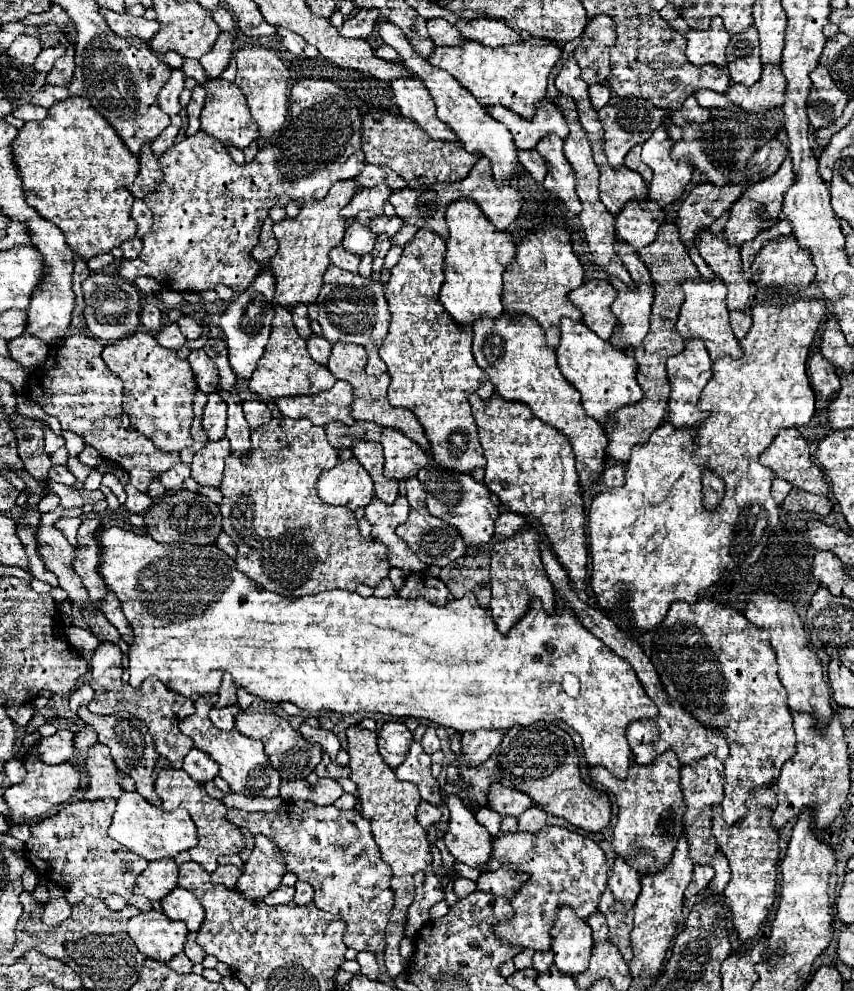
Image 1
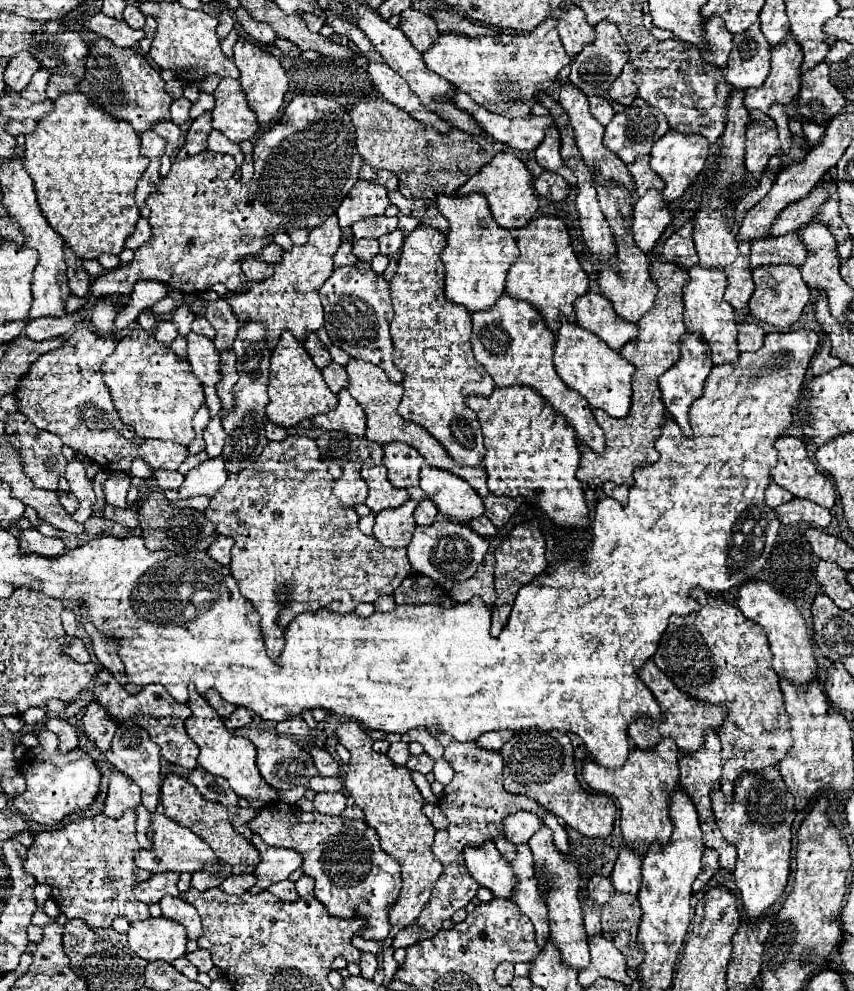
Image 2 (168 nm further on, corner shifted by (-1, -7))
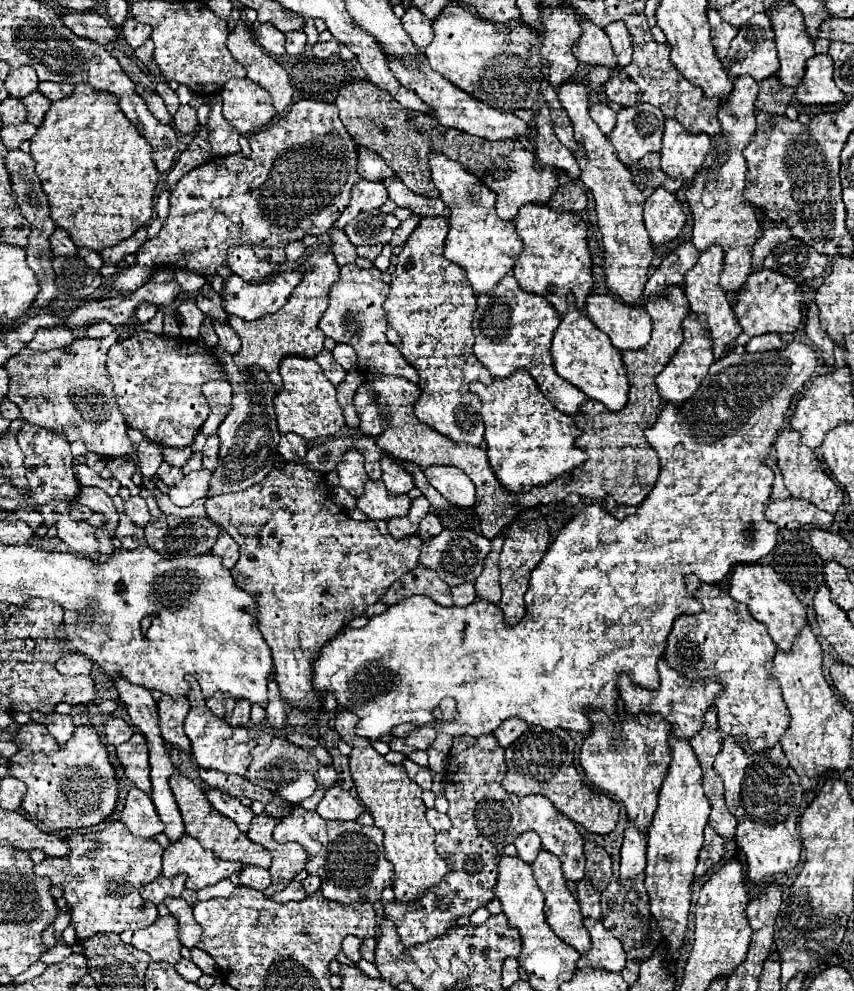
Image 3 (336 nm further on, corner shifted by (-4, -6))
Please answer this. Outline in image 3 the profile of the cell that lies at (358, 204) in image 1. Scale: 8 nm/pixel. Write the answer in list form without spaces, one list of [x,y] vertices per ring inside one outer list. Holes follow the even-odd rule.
[[[359,180],[353,188],[351,188],[351,202],[345,208],[345,212],[339,216],[339,220],[333,224],[335,228],[343,228],[345,224],[349,224],[349,220],[353,220],[357,214],[361,212],[369,212],[379,208],[383,202],[387,200],[387,192],[385,186],[381,182],[367,182],[367,180]]]

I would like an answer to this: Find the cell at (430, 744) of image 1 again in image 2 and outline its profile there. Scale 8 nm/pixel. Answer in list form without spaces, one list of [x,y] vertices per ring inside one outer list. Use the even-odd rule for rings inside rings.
[[[422,753],[422,755],[412,755],[410,759],[408,759],[408,763],[406,763],[406,767],[410,769],[410,771],[420,771],[420,773],[428,773],[428,771],[432,771],[432,767],[434,767],[434,759],[430,759],[430,755],[428,753]]]

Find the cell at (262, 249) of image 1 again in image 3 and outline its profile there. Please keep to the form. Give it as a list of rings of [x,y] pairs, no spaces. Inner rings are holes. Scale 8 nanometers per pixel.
[[[241,244],[241,246],[231,246],[227,252],[227,264],[229,268],[241,276],[245,282],[259,282],[269,278],[271,274],[275,274],[275,270],[279,268],[277,264],[269,264],[265,260],[259,260],[253,252],[253,248],[249,244]]]

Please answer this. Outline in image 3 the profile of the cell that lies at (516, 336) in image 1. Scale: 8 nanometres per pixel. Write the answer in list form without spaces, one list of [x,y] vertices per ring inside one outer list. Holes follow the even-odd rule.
[[[513,274],[501,278],[501,282],[485,294],[477,296],[477,310],[473,316],[473,334],[475,334],[475,356],[491,372],[493,378],[507,378],[517,368],[529,370],[541,392],[555,404],[563,414],[577,416],[579,406],[585,402],[585,394],[557,376],[551,362],[551,336],[561,322],[561,314],[537,294],[527,294],[521,290]]]

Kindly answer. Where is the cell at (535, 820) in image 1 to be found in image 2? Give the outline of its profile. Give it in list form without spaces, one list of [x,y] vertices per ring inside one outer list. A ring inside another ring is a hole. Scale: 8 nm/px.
[[[542,823],[542,827],[530,837],[528,841],[532,855],[534,855],[534,867],[546,867],[548,877],[552,879],[546,903],[548,903],[548,917],[550,917],[550,941],[558,949],[562,961],[578,971],[586,969],[590,965],[588,957],[588,937],[582,925],[582,907],[578,901],[578,889],[580,889],[580,877],[572,861],[564,861],[564,857],[558,853],[554,841],[552,841],[552,829]]]

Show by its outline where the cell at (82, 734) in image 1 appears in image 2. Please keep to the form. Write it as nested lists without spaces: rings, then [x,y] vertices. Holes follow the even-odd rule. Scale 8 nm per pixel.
[[[96,701],[88,703],[86,713],[82,717],[82,725],[84,725],[84,735],[88,737],[88,741],[92,741],[102,753],[106,753],[114,737],[116,723],[108,719],[104,709]]]

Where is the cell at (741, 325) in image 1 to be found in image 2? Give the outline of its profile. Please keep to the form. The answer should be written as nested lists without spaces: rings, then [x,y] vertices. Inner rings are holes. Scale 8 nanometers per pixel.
[[[738,323],[738,349],[758,351],[764,343],[764,329],[756,323]]]

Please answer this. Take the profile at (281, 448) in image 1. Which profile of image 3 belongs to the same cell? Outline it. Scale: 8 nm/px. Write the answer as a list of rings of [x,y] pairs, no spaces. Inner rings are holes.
[[[283,462],[285,466],[283,468],[273,468],[273,472],[269,472],[269,476],[265,476],[265,480],[261,480],[261,484],[255,484],[253,488],[247,488],[245,492],[233,492],[233,494],[221,494],[221,496],[213,496],[213,498],[207,498],[207,516],[211,520],[215,520],[215,524],[219,524],[239,546],[241,546],[241,558],[239,562],[235,564],[235,568],[231,570],[231,576],[235,580],[235,584],[249,592],[251,598],[255,600],[257,604],[257,620],[259,620],[259,630],[261,630],[261,636],[265,638],[267,646],[271,648],[273,652],[273,666],[275,666],[275,680],[279,684],[279,692],[281,696],[295,708],[299,708],[301,712],[311,712],[315,714],[315,718],[319,716],[321,712],[321,706],[323,706],[323,694],[313,688],[313,660],[321,654],[321,648],[331,642],[337,632],[341,632],[353,618],[357,616],[363,616],[367,606],[379,602],[379,598],[387,592],[387,588],[399,580],[401,576],[405,576],[409,570],[413,570],[417,564],[419,564],[419,554],[421,554],[421,538],[417,534],[411,534],[411,536],[405,536],[401,540],[395,540],[389,530],[387,530],[387,522],[373,522],[373,520],[365,520],[365,522],[357,522],[353,520],[343,508],[335,506],[333,502],[333,496],[331,496],[331,490],[325,482],[325,478],[317,472],[311,472],[305,462],[299,462],[299,464],[293,464],[293,462]]]

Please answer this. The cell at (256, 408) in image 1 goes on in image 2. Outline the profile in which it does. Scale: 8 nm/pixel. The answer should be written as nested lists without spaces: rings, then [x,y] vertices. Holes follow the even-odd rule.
[[[264,421],[264,431],[266,431],[266,437],[272,439],[272,441],[280,441],[280,439],[286,437],[286,429],[284,427],[278,427],[272,421]]]

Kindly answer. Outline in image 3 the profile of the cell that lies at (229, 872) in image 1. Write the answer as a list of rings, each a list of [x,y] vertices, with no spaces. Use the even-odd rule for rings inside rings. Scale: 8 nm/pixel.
[[[243,866],[239,872],[239,880],[243,886],[255,888],[255,890],[265,890],[271,884],[271,874],[265,868],[259,866]]]

